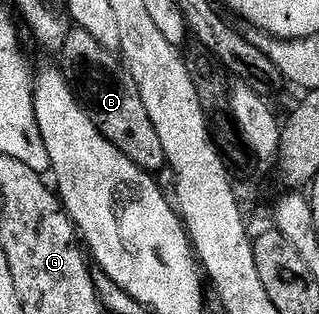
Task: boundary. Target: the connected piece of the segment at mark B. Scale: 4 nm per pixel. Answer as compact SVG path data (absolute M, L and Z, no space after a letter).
M79 27L67 30L60 58L60 70L67 85L74 90L78 104L86 110L92 125L100 129L103 137L112 141L112 145L142 171L158 173L161 167L165 168L164 145L160 145L156 125L152 125L152 117L148 117L148 109L144 109L144 101L140 101L140 89L136 89L136 81L126 72L121 58L104 49L92 33L84 33Z

